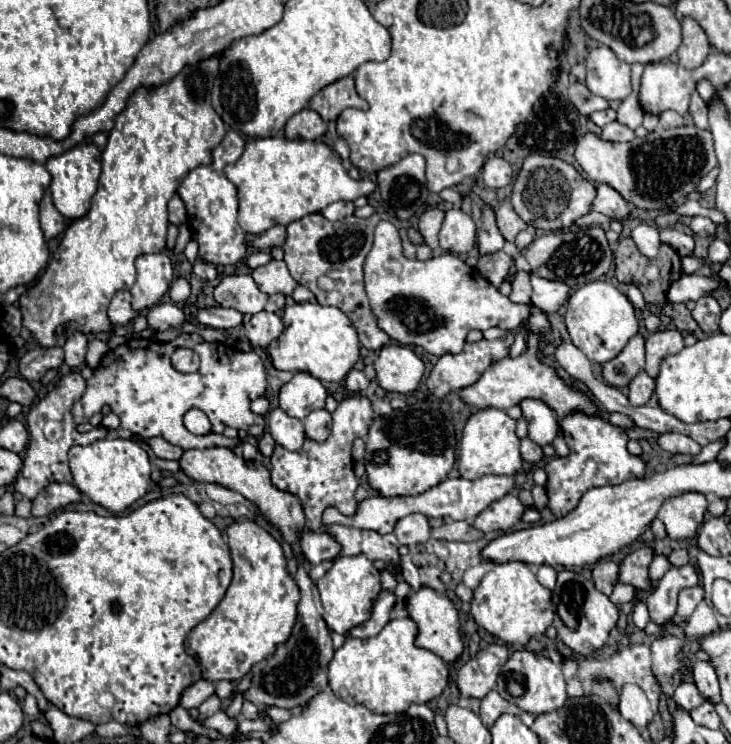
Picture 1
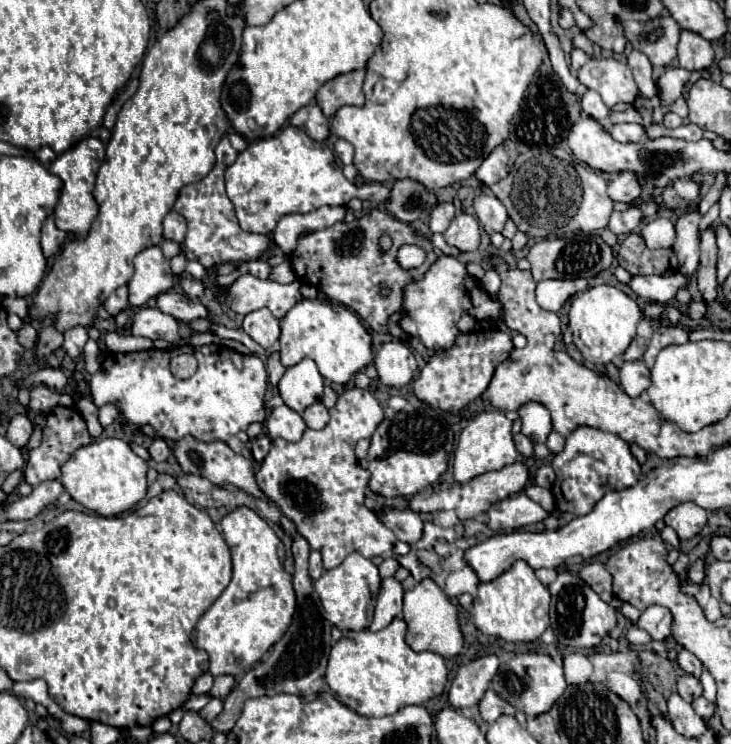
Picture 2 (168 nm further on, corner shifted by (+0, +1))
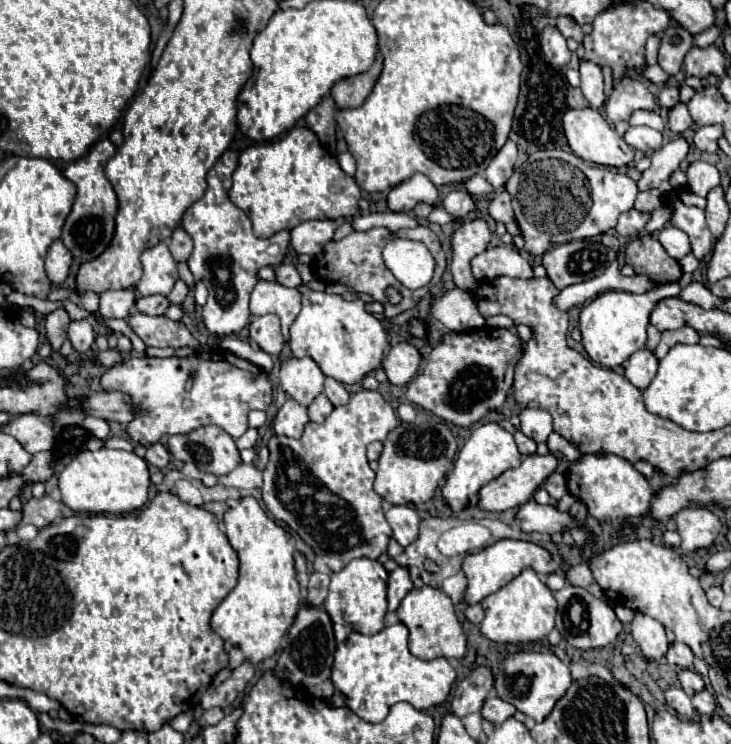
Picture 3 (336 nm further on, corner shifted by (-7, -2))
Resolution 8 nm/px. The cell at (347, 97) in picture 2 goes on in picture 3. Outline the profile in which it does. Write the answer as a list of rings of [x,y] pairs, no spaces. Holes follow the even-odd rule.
[[[378,54],[374,66],[368,72],[336,82],[332,88],[332,98],[336,100],[336,106],[338,108],[362,106],[368,94],[372,92],[376,80],[380,78],[380,72],[382,72],[382,54]]]

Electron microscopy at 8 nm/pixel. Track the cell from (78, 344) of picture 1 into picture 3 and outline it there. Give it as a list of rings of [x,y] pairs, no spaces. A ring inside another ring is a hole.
[[[74,320],[74,322],[70,322],[68,338],[76,352],[86,354],[94,344],[94,330],[86,320]]]

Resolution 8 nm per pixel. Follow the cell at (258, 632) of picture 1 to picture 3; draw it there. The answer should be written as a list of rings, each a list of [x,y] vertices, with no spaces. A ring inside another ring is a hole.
[[[248,496],[238,506],[224,512],[224,532],[240,560],[240,578],[236,588],[220,602],[212,614],[212,630],[226,642],[230,668],[250,660],[254,664],[270,658],[284,632],[292,626],[300,606],[300,586],[294,568],[294,538],[288,530],[266,516],[258,500]]]

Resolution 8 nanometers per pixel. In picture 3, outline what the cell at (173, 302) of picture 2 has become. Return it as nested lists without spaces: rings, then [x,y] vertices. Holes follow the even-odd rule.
[[[146,296],[146,298],[136,298],[134,308],[142,314],[150,314],[150,316],[162,316],[164,310],[168,308],[168,298],[166,296]]]

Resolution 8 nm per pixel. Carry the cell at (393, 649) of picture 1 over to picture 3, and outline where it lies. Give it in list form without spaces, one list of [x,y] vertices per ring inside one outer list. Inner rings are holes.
[[[398,622],[386,626],[374,636],[350,632],[348,638],[338,644],[332,664],[332,684],[346,696],[346,704],[362,720],[378,724],[382,722],[390,706],[396,702],[408,702],[418,710],[426,710],[442,704],[456,680],[456,670],[446,658],[420,660],[408,650],[408,628]]]

